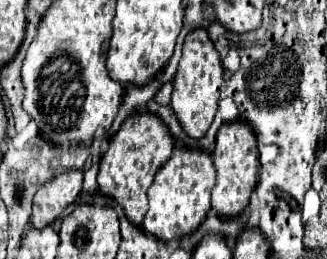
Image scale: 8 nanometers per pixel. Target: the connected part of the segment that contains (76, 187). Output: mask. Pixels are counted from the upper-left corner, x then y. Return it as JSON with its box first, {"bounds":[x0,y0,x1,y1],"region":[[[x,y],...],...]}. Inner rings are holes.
{"bounds":[32,170,82,226],"region":[[[66,170],[58,172],[52,180],[42,184],[34,196],[32,226],[52,224],[68,204],[76,200],[82,190],[82,172]]]}

